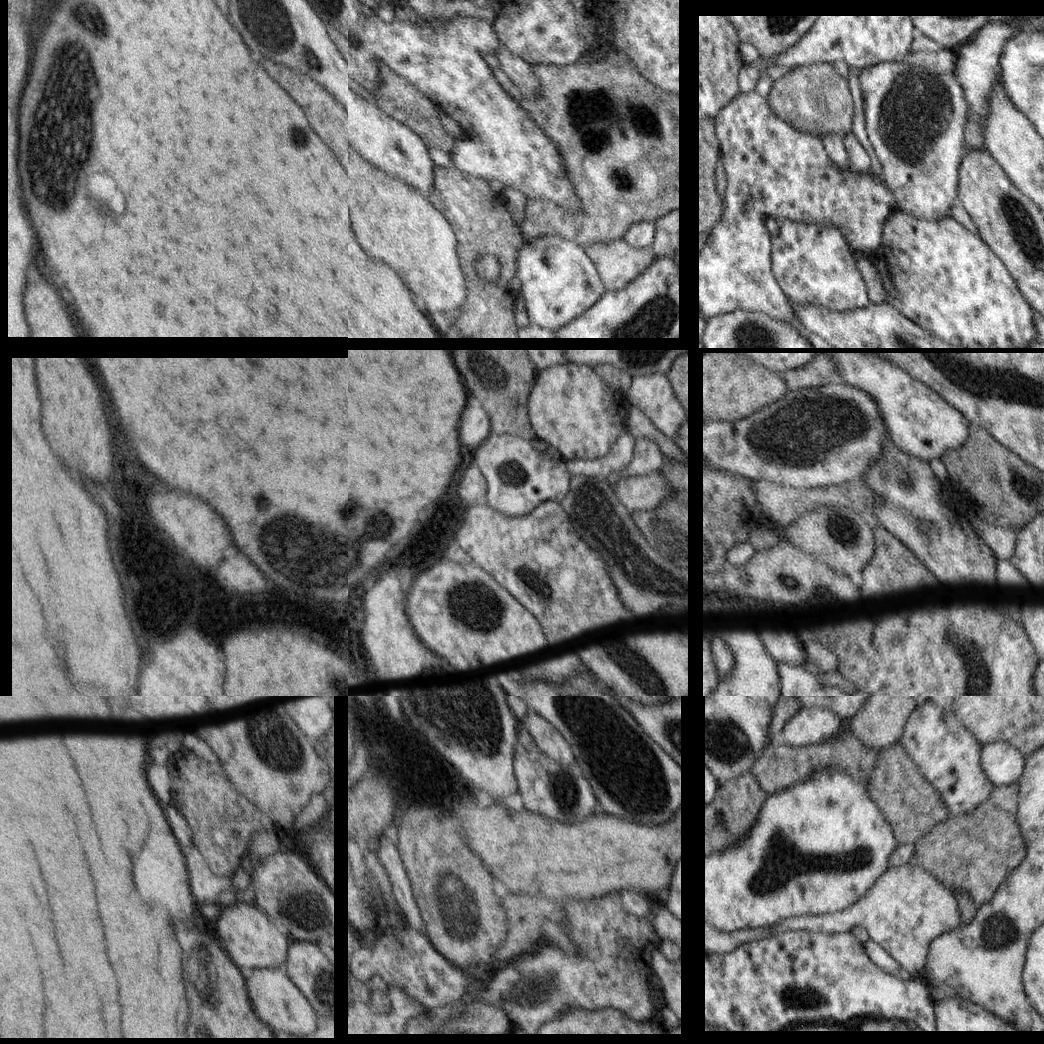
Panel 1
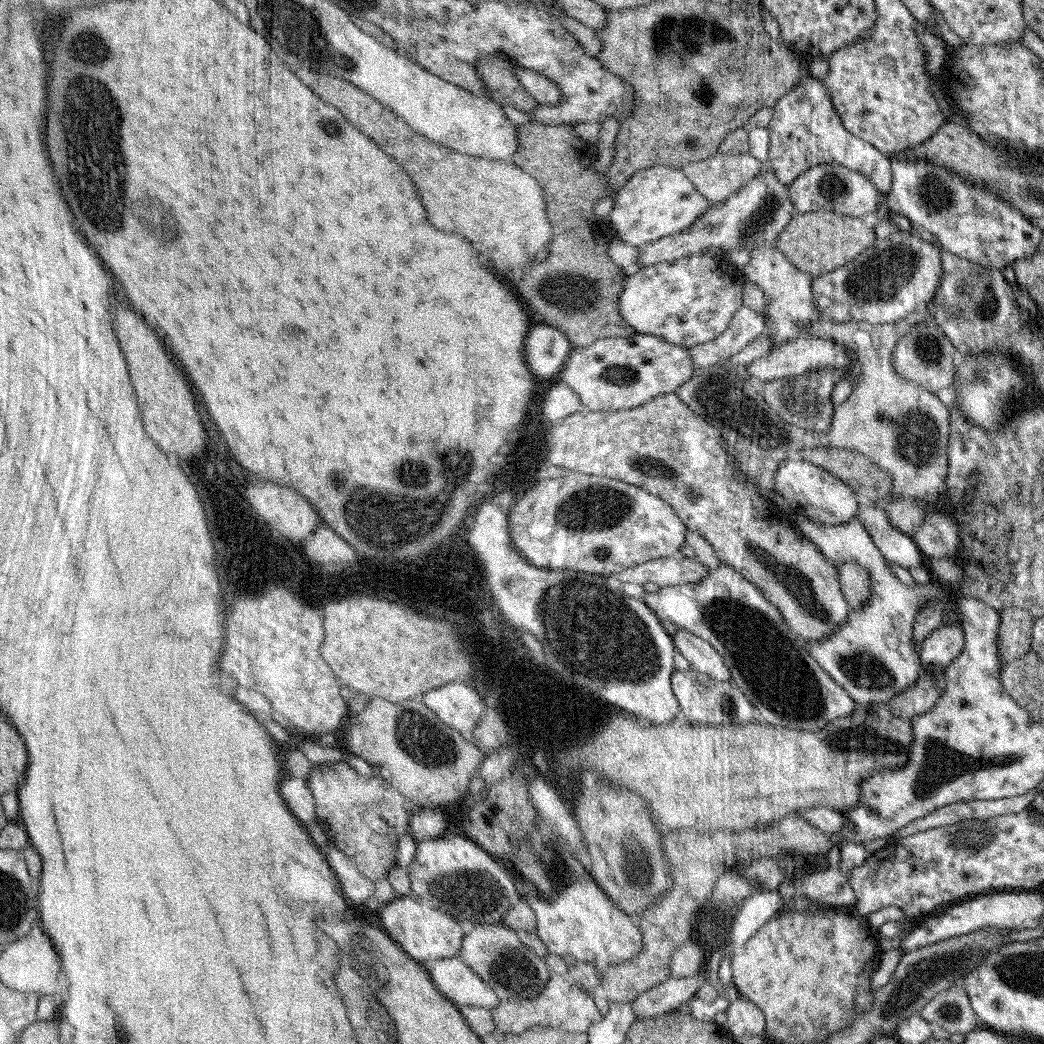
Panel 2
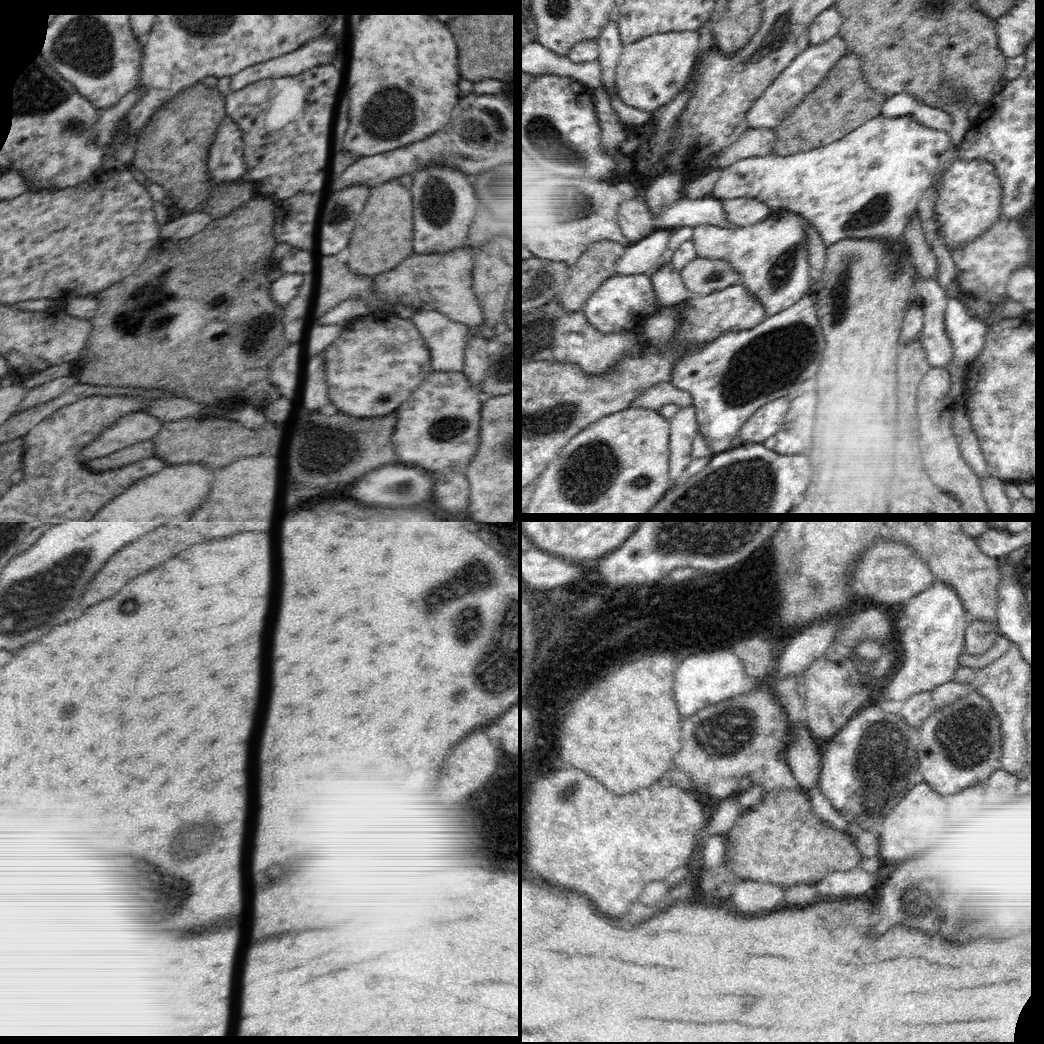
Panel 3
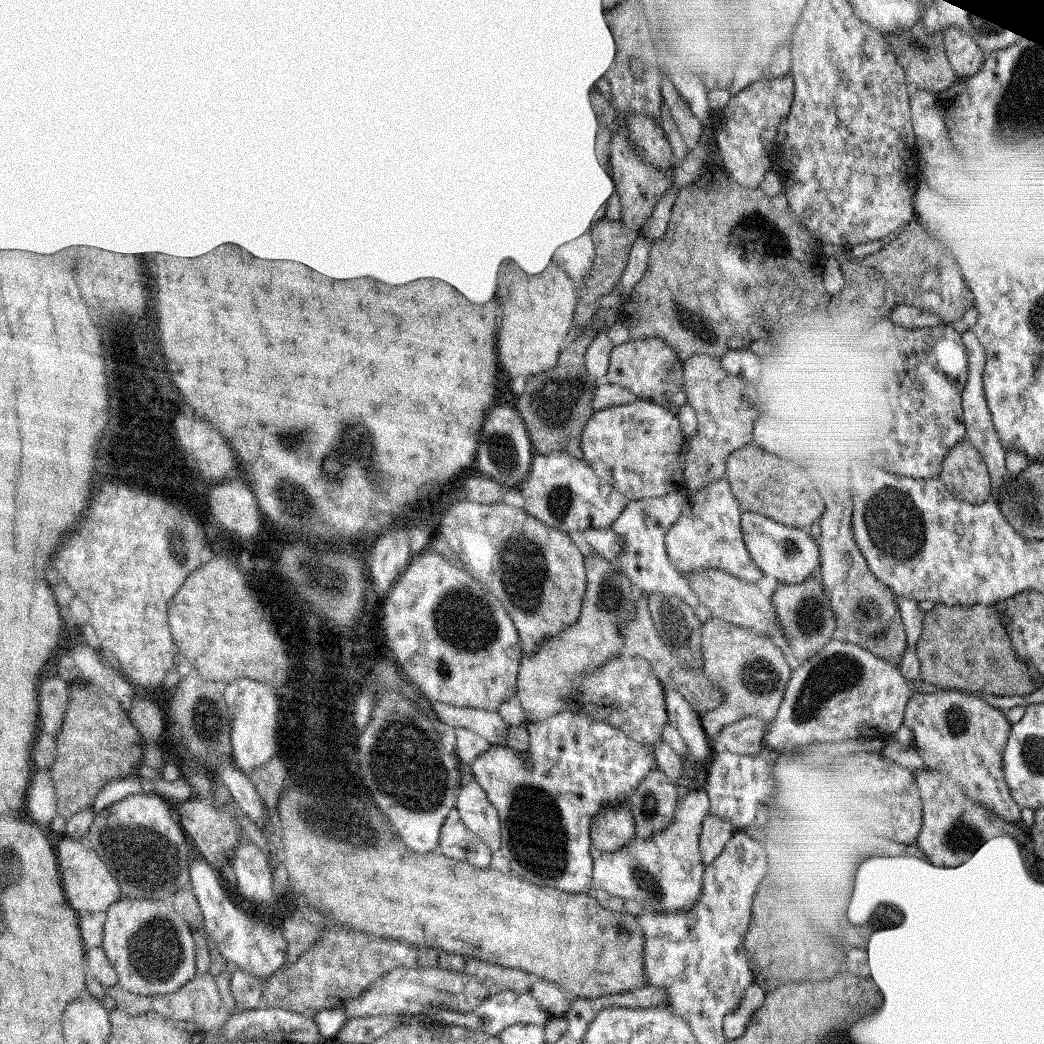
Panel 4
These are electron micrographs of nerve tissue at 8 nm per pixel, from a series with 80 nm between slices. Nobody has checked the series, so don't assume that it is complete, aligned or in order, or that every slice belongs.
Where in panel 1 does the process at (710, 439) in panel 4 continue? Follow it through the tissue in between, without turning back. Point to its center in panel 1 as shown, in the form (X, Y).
(620, 265)

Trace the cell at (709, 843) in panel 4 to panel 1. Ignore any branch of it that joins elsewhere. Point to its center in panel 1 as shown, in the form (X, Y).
(807, 728)

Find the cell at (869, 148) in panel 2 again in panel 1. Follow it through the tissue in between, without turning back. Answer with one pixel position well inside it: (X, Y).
(770, 169)

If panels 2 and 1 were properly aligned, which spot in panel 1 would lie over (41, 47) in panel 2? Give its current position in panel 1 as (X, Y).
(31, 5)

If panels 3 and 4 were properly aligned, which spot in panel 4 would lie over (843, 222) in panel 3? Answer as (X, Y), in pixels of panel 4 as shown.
(657, 933)

